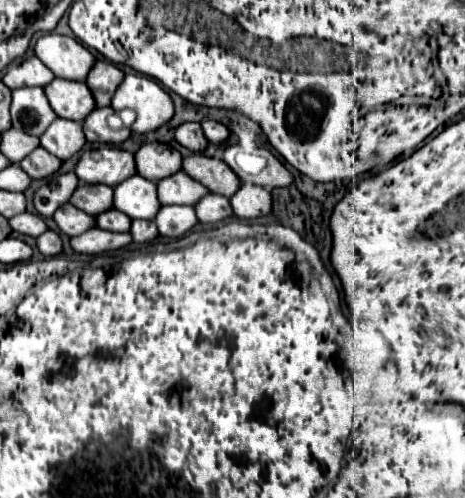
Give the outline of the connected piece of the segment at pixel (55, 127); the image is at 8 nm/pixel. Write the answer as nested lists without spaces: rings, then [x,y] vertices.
[[[60,117],[52,121],[50,127],[40,135],[40,147],[44,147],[48,153],[56,155],[62,161],[78,153],[84,143],[86,137],[82,133],[82,125]]]

